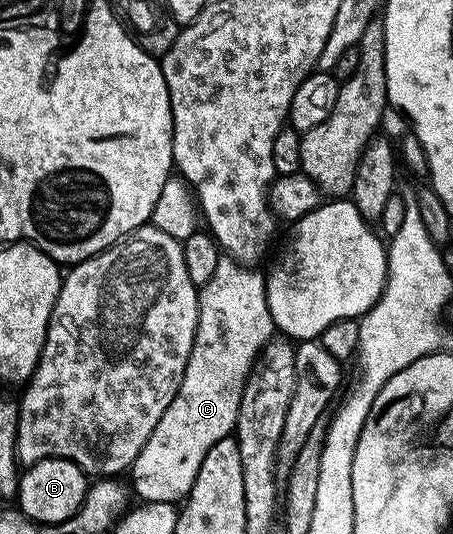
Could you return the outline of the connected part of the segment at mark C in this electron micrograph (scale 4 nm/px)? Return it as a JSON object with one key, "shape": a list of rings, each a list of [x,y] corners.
{"shape":[[[219,256],[215,274],[206,285],[199,288],[197,333],[180,387],[128,471],[129,478],[132,477],[131,490],[137,498],[140,497],[138,499],[141,502],[175,504],[189,496],[204,456],[213,444],[233,434],[246,378],[261,348],[273,338],[275,331],[271,312],[268,311],[265,276],[256,272],[255,268],[241,265],[228,256]]]}

